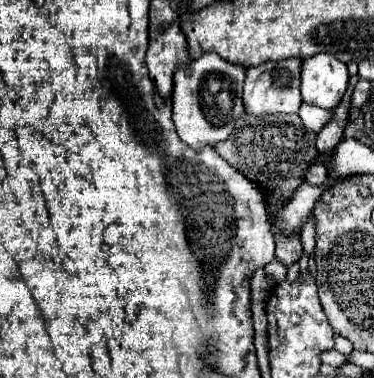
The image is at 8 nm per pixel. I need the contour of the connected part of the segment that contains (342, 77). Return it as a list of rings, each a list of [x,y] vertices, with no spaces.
[[[312,55],[302,59],[300,91],[308,105],[332,109],[340,103],[348,87],[348,69],[334,55]]]

